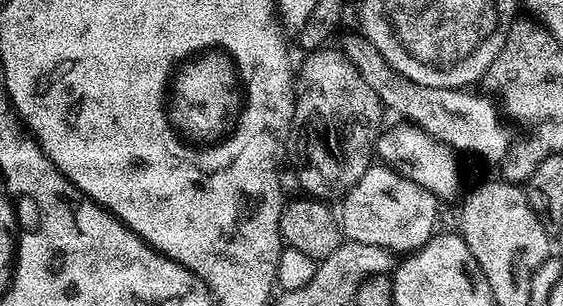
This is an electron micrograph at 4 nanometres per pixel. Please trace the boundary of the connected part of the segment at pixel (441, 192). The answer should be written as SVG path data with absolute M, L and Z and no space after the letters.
M399 123L392 129L384 128L377 138L377 157L402 177L425 187L437 199L455 197L459 193L459 165L455 162L456 150L431 137L415 124Z

